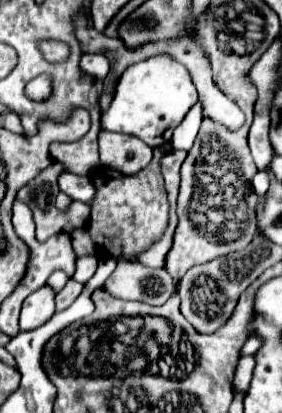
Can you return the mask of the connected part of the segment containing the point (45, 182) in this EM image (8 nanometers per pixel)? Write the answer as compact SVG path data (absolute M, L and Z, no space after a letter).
M55 163L53 177L35 177L17 193L17 199L23 199L33 211L39 241L47 241L59 233L71 233L73 229L85 225L89 219L89 213L61 213L55 207L57 177L63 171L63 165Z

